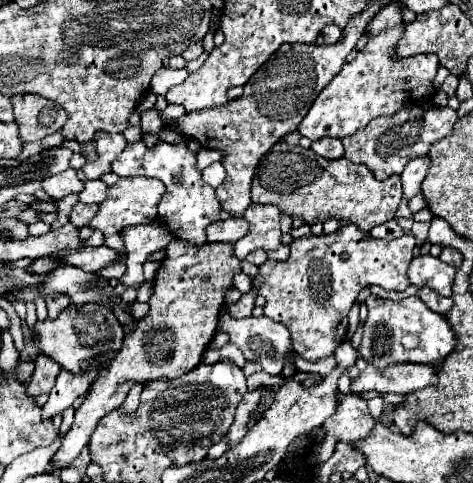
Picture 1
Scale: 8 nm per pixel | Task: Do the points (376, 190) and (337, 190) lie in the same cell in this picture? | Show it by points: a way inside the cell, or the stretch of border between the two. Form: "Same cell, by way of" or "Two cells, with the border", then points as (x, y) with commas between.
Same cell, by way of (357, 191)

